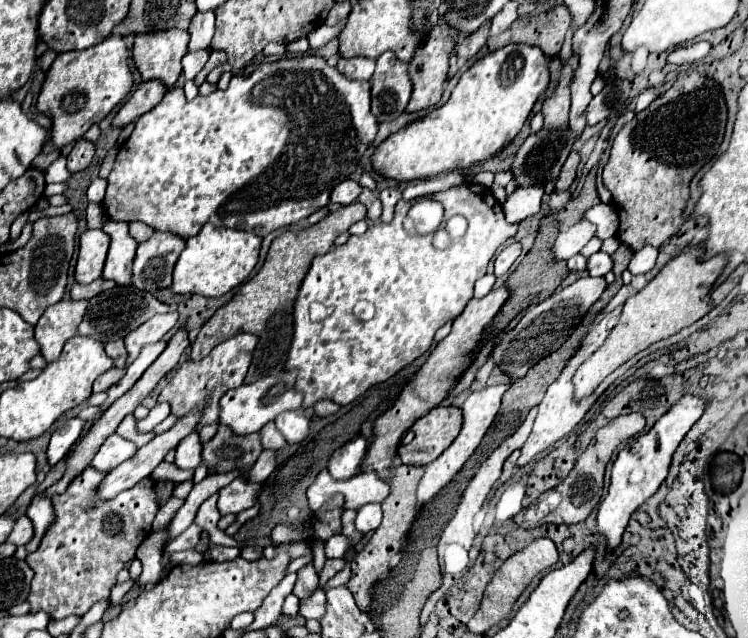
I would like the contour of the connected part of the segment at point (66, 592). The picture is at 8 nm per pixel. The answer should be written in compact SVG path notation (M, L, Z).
M150 477L128 491L118 493L114 499L110 499L110 503L102 503L102 507L86 507L86 503L90 503L90 499L86 495L82 495L82 499L84 501L78 503L78 507L84 507L84 511L80 515L80 523L76 523L76 527L72 527L72 529L54 529L54 525L52 525L46 531L40 547L26 557L26 563L34 571L32 589L26 599L30 603L30 613L44 611L52 619L64 619L68 615L84 615L96 601L108 599L110 587L116 585L116 573L134 559L136 549L148 537L154 515L158 511L155 481Z

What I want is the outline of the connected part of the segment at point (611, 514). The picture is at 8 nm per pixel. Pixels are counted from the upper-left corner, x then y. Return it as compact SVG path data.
M696 395L682 397L674 407L670 407L656 421L656 425L646 435L640 435L638 439L626 443L626 447L618 453L618 457L612 465L608 493L606 493L604 501L600 503L598 517L596 517L596 531L600 537L604 537L606 553L612 553L620 545L622 533L628 525L630 515L636 511L638 505L642 505L648 497L652 497L656 493L656 489L660 487L660 483L666 479L672 453L676 451L676 447L684 439L684 435L690 431L690 427L700 419L704 407L706 407L706 397L696 397Z

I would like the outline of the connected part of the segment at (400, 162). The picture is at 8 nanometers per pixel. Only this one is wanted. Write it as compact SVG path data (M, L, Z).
M506 45L476 61L458 81L450 99L430 115L392 133L372 155L374 169L398 181L428 179L452 169L472 167L486 161L508 145L534 103L550 83L550 57L540 47Z

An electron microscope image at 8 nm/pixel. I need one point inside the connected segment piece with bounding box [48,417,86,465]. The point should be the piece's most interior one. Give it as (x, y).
(63, 438)

